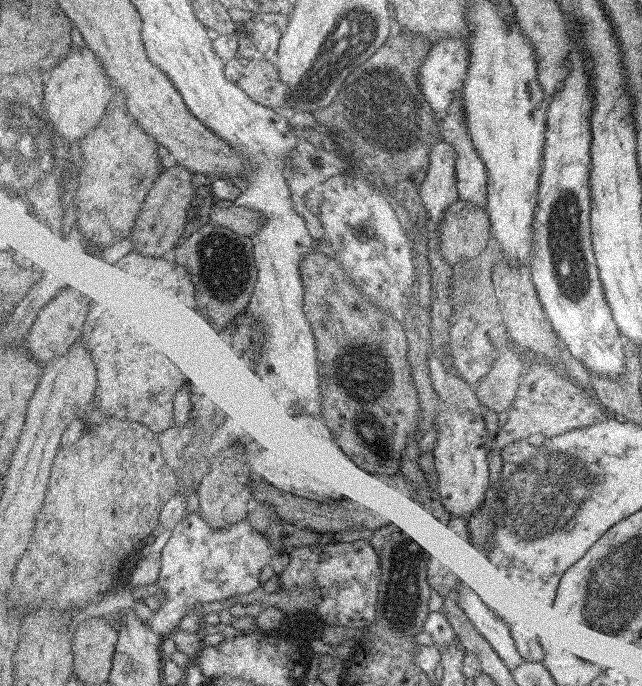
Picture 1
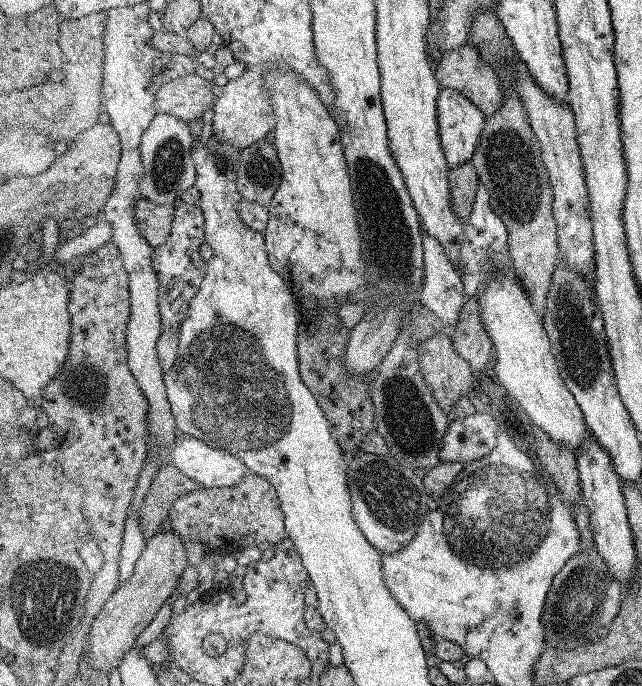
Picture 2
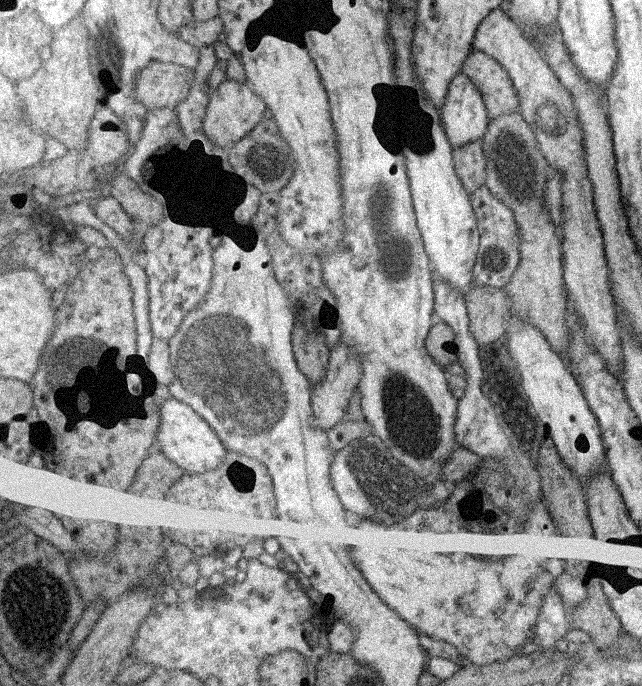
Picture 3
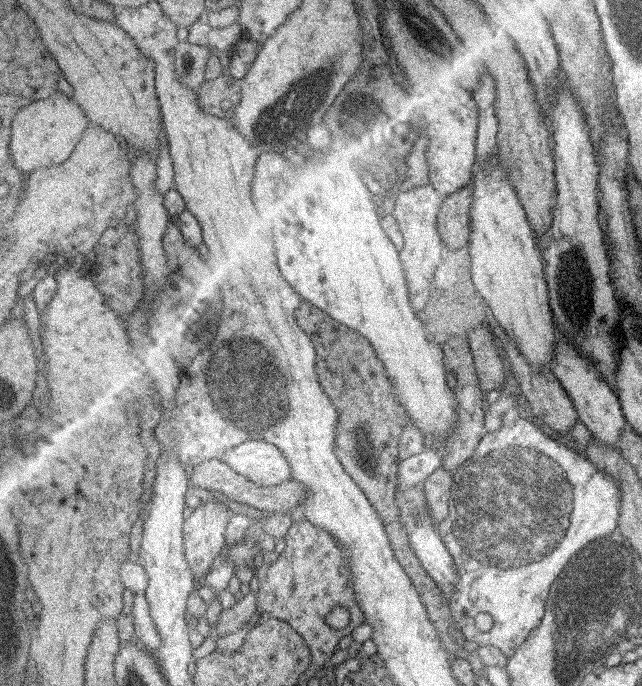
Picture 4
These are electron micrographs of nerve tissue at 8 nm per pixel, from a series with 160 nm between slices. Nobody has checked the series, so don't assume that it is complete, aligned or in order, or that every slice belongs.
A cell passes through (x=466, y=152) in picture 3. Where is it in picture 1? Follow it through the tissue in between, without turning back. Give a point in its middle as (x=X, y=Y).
(x=465, y=231)

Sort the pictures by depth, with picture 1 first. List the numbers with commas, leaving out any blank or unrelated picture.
1, 4, 2, 3

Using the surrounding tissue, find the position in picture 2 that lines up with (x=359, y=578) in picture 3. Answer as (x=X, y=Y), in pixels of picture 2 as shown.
(x=360, y=574)

